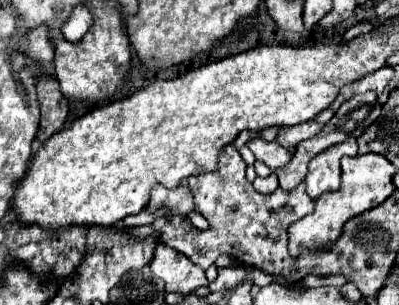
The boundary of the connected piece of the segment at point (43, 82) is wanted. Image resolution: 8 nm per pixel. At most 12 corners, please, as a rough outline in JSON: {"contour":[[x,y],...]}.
{"contour":[[40,74],[38,142],[60,132],[68,116],[68,100],[58,82]]}

